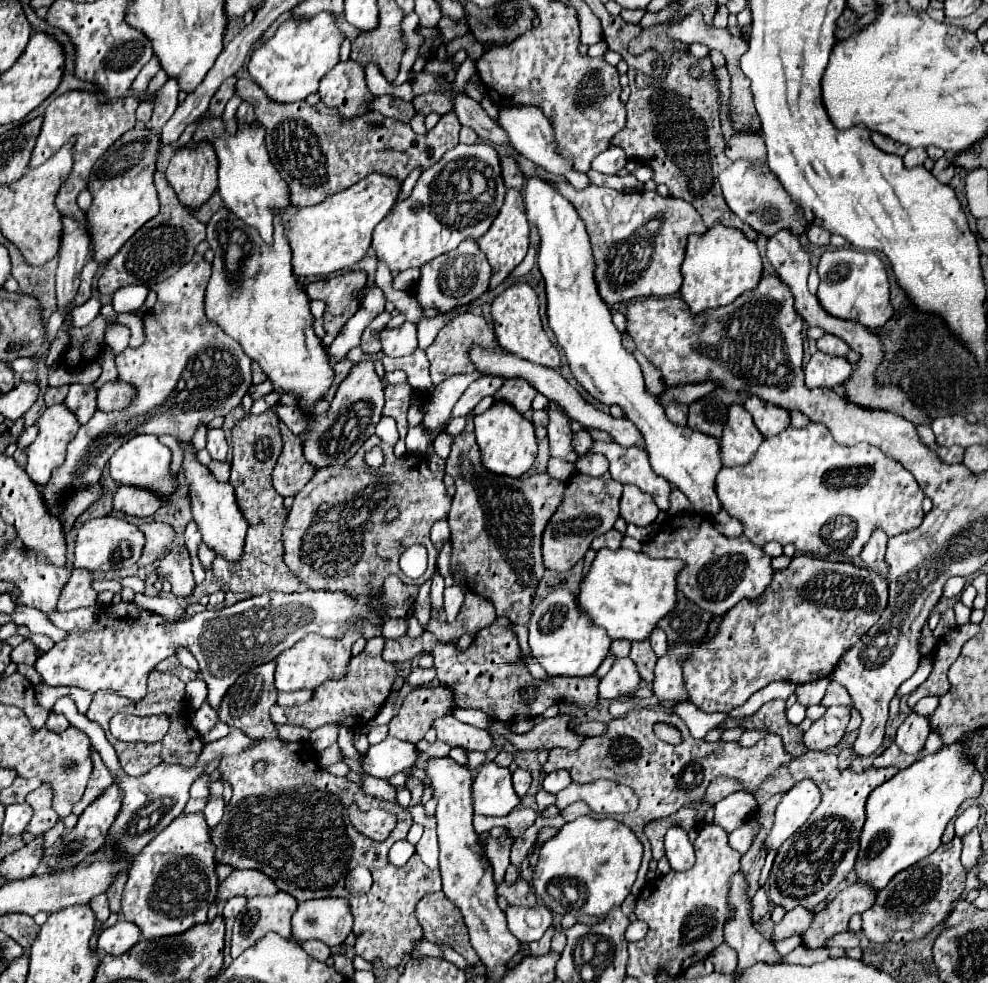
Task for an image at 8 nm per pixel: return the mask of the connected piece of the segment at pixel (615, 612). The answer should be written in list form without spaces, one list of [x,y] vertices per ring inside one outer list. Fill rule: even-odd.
[[[600,549],[588,575],[580,581],[580,593],[576,597],[578,609],[598,627],[606,629],[610,639],[628,639],[640,641],[650,635],[656,623],[668,615],[676,605],[676,573],[684,567],[678,559],[650,559],[642,553],[634,553],[630,549]]]

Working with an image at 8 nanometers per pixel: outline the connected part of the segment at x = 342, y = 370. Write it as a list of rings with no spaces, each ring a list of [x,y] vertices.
[[[340,361],[340,363],[336,363],[334,365],[334,373],[336,373],[336,379],[334,379],[334,383],[332,383],[332,387],[330,387],[330,391],[326,393],[326,401],[330,401],[332,397],[334,397],[334,393],[336,393],[336,389],[338,389],[338,385],[342,383],[342,379],[348,375],[348,371],[350,371],[350,367],[352,367],[352,361]]]

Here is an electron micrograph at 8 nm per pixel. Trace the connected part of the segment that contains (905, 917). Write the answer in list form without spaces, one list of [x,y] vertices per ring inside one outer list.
[[[954,837],[948,845],[940,845],[938,851],[918,861],[914,867],[894,875],[894,879],[882,891],[878,891],[876,903],[862,913],[864,935],[874,943],[892,941],[904,947],[926,937],[934,927],[938,927],[964,891],[966,869],[960,863],[960,851],[962,839]]]

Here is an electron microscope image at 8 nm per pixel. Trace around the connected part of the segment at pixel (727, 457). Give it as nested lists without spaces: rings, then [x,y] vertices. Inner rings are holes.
[[[730,405],[728,421],[720,439],[724,467],[750,463],[752,455],[762,445],[764,437],[756,429],[750,413],[742,405]]]

